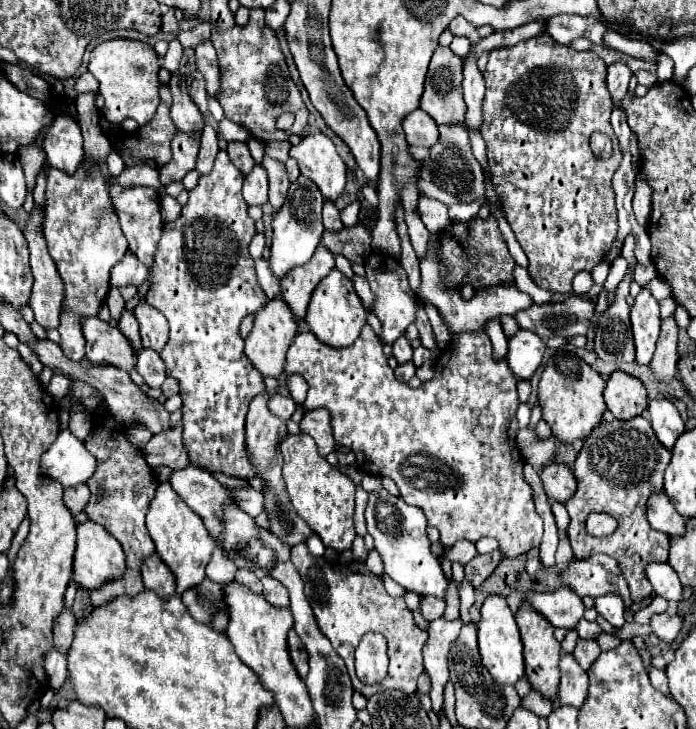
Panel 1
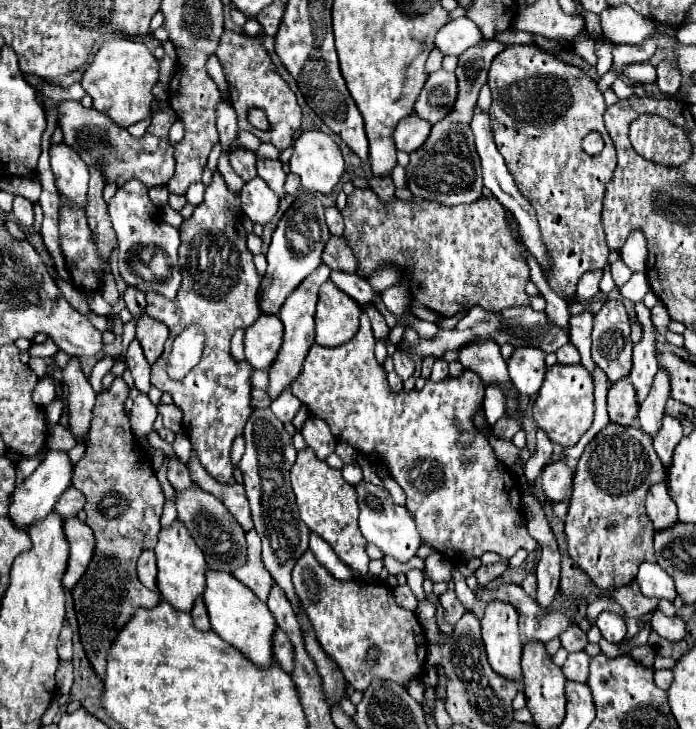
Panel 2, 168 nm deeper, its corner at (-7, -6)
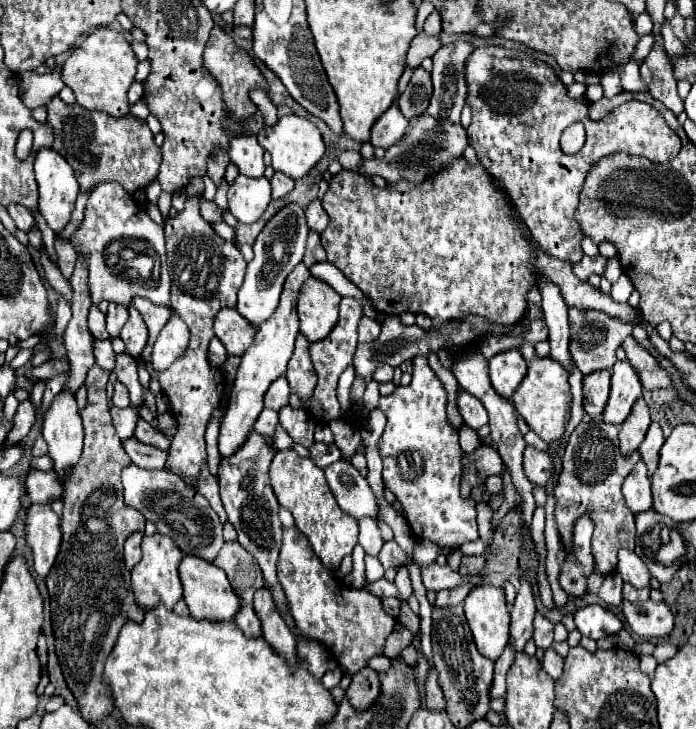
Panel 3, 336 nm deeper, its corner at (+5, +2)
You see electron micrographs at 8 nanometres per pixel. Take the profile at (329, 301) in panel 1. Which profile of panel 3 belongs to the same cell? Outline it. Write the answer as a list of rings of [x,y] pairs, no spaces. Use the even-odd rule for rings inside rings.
[[[310,276],[298,296],[298,318],[300,332],[310,340],[324,340],[338,322],[338,304],[340,294],[328,286],[324,280]]]

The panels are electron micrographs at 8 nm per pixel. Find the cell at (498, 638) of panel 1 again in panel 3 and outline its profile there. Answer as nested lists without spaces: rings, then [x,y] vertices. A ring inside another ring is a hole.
[[[492,584],[474,586],[464,600],[464,614],[474,634],[478,652],[490,660],[498,660],[508,644],[510,626],[504,590]]]

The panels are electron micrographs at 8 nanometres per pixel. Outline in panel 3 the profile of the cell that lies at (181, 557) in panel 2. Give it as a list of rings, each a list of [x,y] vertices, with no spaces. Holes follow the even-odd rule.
[[[154,534],[144,536],[142,540],[142,560],[132,568],[132,590],[136,596],[136,604],[142,610],[156,608],[158,604],[164,604],[168,610],[174,608],[174,604],[182,598],[182,584],[178,578],[178,564],[180,564],[180,548],[172,544],[172,538]]]

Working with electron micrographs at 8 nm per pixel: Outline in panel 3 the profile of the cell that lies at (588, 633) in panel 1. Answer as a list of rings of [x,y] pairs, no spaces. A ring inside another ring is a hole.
[[[538,614],[538,616],[534,618],[534,636],[532,636],[536,648],[548,650],[548,648],[552,646],[552,642],[554,642],[552,636],[554,636],[554,624],[548,622],[544,616]]]

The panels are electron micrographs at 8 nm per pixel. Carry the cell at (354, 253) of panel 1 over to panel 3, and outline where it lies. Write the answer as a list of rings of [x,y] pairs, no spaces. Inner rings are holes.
[[[310,230],[308,242],[306,242],[306,254],[304,254],[304,260],[302,260],[302,262],[310,268],[312,264],[322,262],[322,260],[326,260],[326,252],[324,252],[324,248],[322,248],[322,244],[320,244],[320,234]]]

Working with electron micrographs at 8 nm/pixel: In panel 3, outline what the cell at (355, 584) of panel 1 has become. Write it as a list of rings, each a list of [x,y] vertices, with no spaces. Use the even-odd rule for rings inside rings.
[[[282,528],[282,546],[276,564],[278,582],[286,594],[290,614],[298,630],[316,642],[328,646],[344,674],[356,674],[372,656],[382,656],[382,646],[392,632],[396,620],[384,612],[380,598],[368,590],[352,590],[338,582],[328,568],[316,560],[308,538],[298,528]]]

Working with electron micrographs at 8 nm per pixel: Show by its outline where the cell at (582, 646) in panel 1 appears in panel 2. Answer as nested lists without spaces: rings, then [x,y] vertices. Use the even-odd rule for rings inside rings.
[[[580,650],[580,652],[572,652],[564,664],[564,674],[568,680],[576,680],[576,682],[584,682],[588,678],[588,664],[590,664],[590,656]]]

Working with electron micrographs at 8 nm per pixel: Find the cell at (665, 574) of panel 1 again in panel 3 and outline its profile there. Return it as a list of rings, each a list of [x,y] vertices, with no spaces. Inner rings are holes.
[[[630,550],[618,552],[616,572],[622,576],[624,582],[630,582],[634,588],[644,588],[650,582],[650,572],[646,564],[636,556],[636,552],[630,552]]]

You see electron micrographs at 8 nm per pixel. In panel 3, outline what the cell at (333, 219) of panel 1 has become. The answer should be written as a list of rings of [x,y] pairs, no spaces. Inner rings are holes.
[[[314,200],[314,202],[308,204],[308,208],[306,208],[306,222],[308,222],[308,228],[316,230],[318,234],[328,226],[328,216],[326,216],[320,200]]]

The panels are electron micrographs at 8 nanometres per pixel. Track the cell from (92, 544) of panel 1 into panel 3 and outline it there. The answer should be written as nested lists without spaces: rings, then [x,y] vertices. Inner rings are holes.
[[[30,504],[24,516],[24,534],[36,574],[46,578],[60,548],[60,516],[48,504]]]

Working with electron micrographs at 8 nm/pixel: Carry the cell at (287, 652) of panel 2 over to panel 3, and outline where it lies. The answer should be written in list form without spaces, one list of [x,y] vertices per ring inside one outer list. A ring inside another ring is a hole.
[[[240,604],[240,610],[236,612],[234,616],[234,622],[236,626],[246,634],[246,636],[262,636],[260,632],[260,620],[258,616],[254,614],[254,608],[252,604]]]

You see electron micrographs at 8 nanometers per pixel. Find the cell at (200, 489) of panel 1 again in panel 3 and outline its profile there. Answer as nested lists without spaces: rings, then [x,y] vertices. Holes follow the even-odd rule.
[[[136,438],[122,440],[122,446],[124,446],[126,454],[130,456],[132,464],[136,464],[140,468],[150,468],[150,470],[162,470],[164,468],[166,452],[162,452],[160,448],[146,446],[146,444],[138,442]]]

